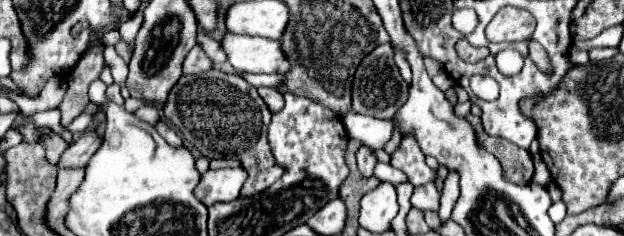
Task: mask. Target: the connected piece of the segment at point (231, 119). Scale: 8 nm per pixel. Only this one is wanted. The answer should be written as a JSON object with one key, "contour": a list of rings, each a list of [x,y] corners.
{"contour":[[[210,70],[198,76],[182,76],[168,94],[164,118],[182,134],[186,144],[208,160],[234,158],[242,164],[248,172],[248,180],[241,188],[241,197],[264,192],[284,174],[284,170],[274,162],[268,146],[270,110],[260,100],[256,88],[238,74]]]}

